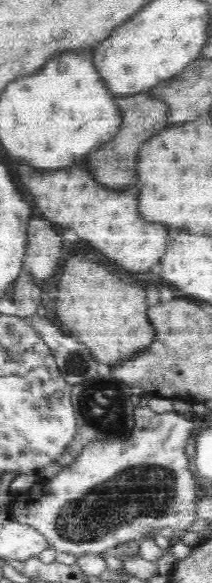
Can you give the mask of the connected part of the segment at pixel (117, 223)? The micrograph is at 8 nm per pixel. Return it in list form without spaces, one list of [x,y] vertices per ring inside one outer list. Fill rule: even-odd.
[[[17,167],[19,183],[31,193],[35,209],[43,219],[57,227],[73,229],[83,241],[91,243],[99,253],[113,259],[127,271],[143,273],[159,263],[167,247],[167,231],[153,227],[137,215],[137,199],[131,193],[95,191],[93,181],[79,173],[81,167],[61,171],[37,171],[27,167],[27,173]]]

